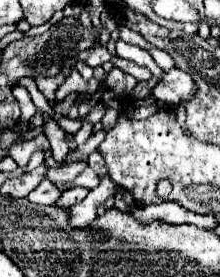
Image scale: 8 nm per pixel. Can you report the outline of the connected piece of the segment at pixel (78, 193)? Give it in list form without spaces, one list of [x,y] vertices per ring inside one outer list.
[[[71,187],[57,199],[55,205],[57,207],[71,207],[71,205],[83,201],[87,197],[87,193],[89,193],[89,189],[85,189],[85,187]]]

